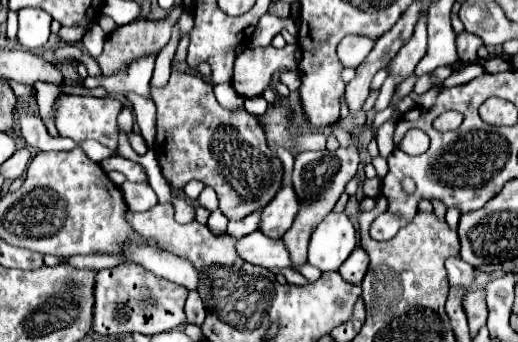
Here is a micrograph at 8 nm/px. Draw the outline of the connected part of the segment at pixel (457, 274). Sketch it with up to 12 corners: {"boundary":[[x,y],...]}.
{"boundary":[[460,257],[448,259],[450,287],[470,289],[476,269]]}

